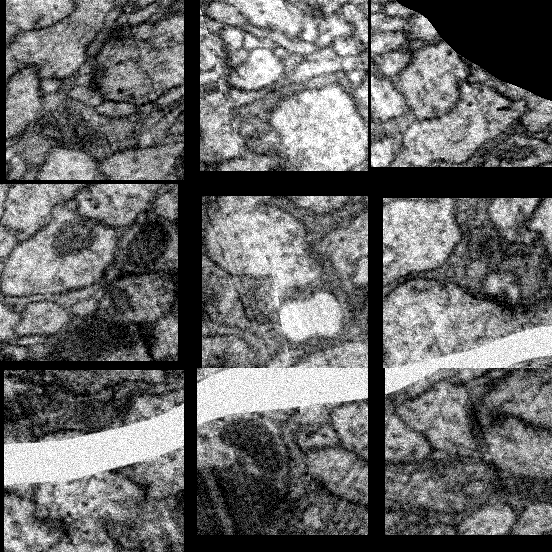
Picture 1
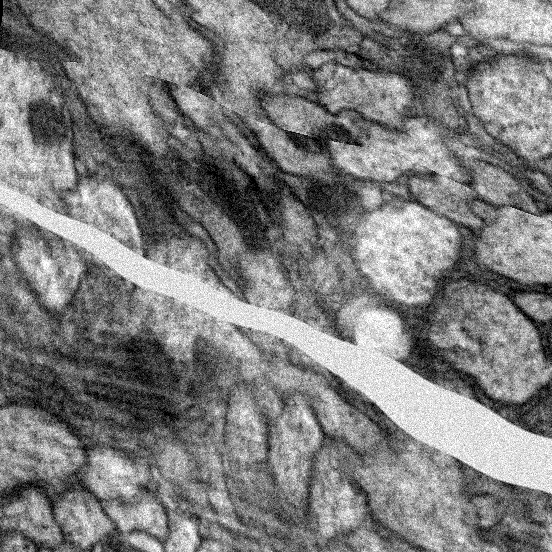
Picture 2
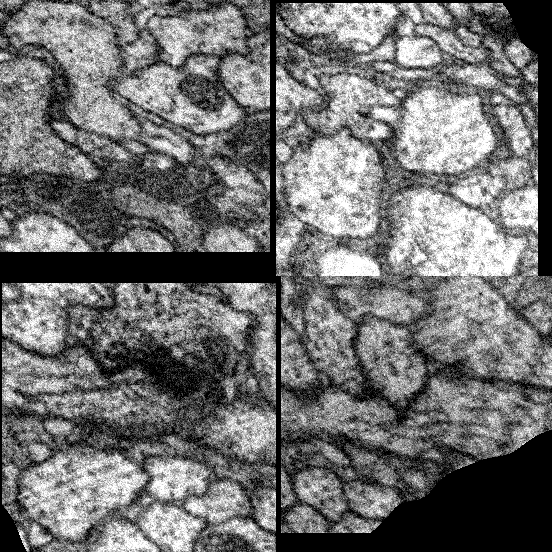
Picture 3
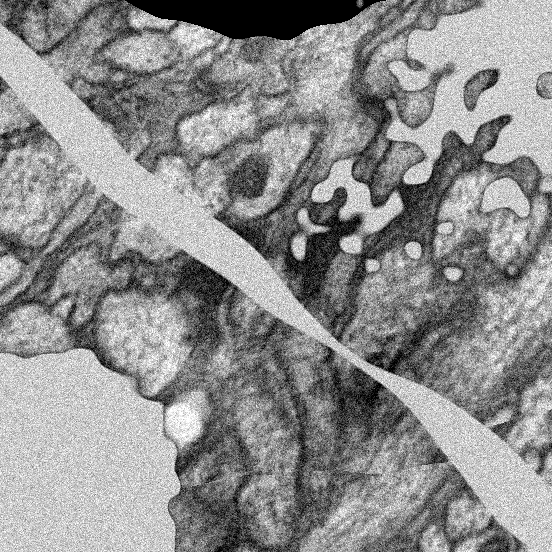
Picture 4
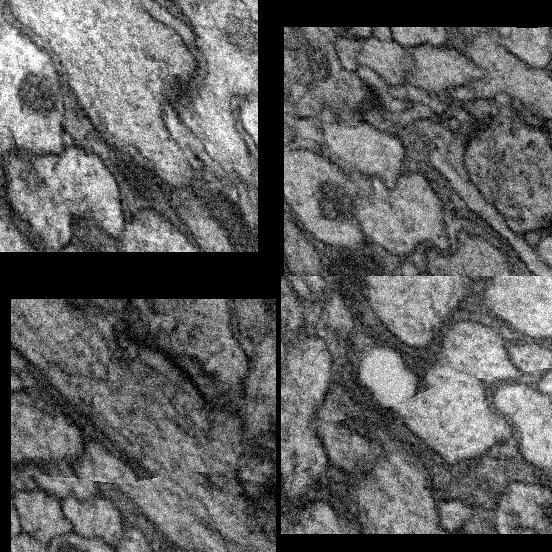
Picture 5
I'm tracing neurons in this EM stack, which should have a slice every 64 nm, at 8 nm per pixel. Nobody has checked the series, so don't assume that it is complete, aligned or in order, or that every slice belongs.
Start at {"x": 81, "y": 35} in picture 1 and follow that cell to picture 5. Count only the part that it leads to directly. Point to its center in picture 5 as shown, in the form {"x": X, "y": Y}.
{"x": 536, "y": 89}

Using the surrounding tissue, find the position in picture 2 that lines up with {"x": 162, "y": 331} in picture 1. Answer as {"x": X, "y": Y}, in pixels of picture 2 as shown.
{"x": 263, "y": 249}

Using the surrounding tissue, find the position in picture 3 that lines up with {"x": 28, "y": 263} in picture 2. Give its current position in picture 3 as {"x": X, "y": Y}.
{"x": 13, "y": 334}

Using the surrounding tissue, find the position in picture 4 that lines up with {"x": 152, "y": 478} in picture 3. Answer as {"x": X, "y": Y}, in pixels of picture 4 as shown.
{"x": 548, "y": 421}

